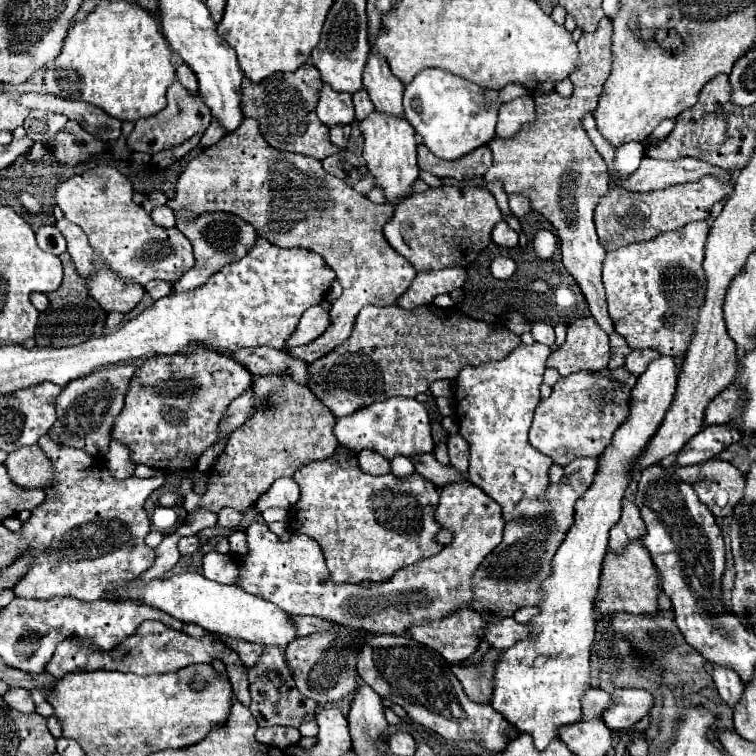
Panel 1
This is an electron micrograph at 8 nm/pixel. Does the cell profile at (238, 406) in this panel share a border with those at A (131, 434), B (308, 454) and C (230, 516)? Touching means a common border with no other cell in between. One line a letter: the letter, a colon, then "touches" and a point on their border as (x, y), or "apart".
A: touches (225, 410)
B: touches (250, 413)
C: apart

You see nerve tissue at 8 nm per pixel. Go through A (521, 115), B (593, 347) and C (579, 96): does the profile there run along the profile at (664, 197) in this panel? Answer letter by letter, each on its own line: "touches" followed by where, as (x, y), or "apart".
A: apart
B: apart
C: touches (595, 222)

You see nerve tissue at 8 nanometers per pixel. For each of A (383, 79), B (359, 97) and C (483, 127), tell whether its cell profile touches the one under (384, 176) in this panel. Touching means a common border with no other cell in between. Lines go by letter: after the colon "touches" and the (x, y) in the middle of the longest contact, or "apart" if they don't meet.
A: touches (389, 113)
B: touches (367, 114)
C: touches (413, 127)

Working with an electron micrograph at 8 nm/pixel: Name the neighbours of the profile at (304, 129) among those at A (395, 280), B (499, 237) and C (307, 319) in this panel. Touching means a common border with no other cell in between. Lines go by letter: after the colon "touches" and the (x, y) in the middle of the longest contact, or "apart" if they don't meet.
A: touches (276, 147)
B: apart
C: apart

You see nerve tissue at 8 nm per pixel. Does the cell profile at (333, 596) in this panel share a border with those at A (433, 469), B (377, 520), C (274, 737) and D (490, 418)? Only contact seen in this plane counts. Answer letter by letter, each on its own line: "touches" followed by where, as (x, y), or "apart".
A: touches (453, 482)
B: touches (361, 582)
C: apart
D: touches (489, 497)

